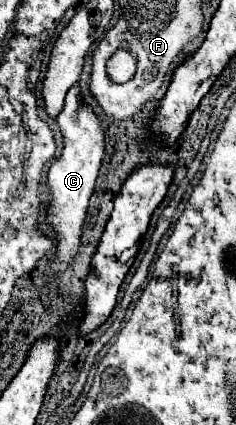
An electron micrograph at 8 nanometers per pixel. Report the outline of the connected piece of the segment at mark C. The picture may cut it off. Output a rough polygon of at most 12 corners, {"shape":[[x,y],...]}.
{"shape":[[70,87],[56,121],[64,149],[48,169],[56,269],[80,247],[104,129]]}

